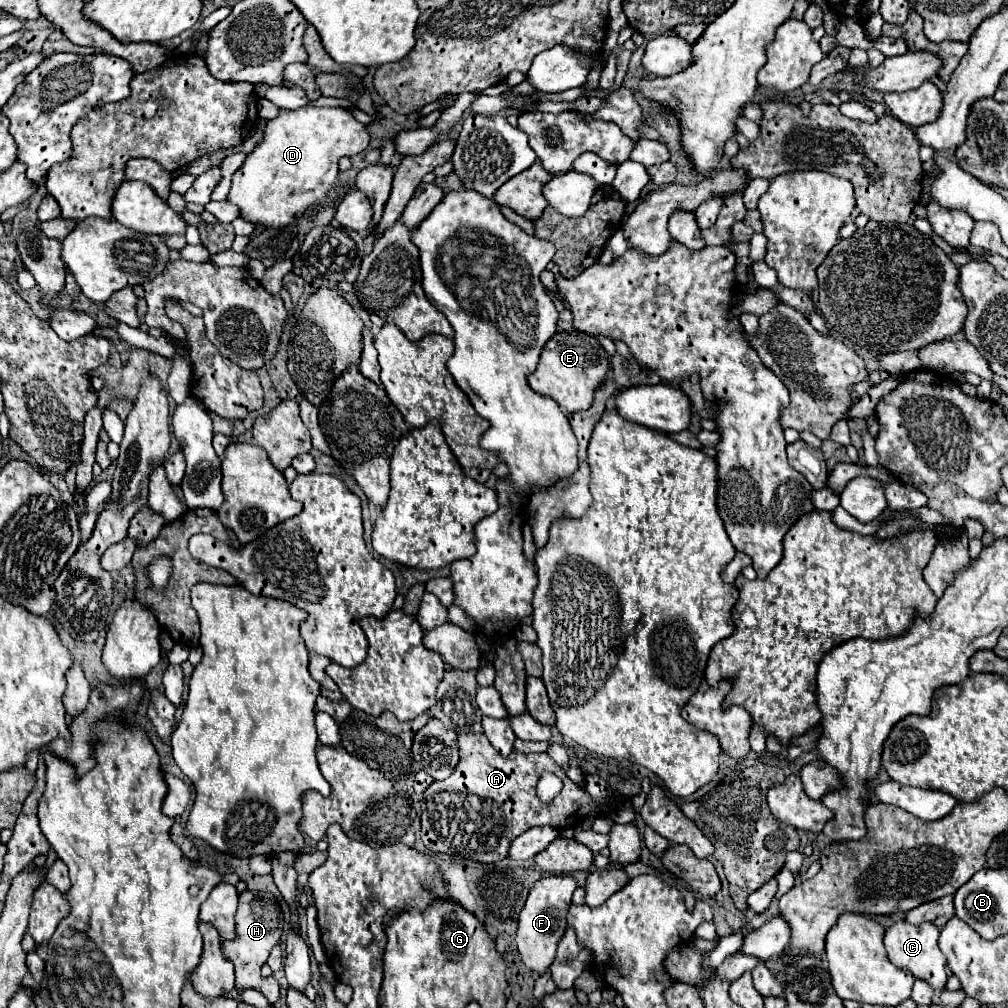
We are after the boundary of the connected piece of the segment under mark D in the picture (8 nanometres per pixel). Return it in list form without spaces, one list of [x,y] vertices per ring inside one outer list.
[[[303,106],[297,110],[281,110],[277,118],[269,120],[265,128],[263,142],[247,156],[245,164],[233,174],[233,184],[227,196],[229,204],[235,204],[241,212],[241,218],[269,228],[293,226],[303,218],[311,218],[319,206],[329,202],[329,194],[339,186],[339,158],[353,158],[361,154],[369,144],[367,126],[357,122],[343,108],[317,108]]]

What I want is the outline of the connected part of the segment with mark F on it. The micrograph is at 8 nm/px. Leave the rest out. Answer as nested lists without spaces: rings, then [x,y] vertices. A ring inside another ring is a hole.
[[[547,876],[537,880],[529,892],[529,898],[519,914],[519,930],[517,930],[515,942],[523,964],[529,970],[533,970],[533,974],[543,974],[545,970],[549,970],[551,962],[555,960],[557,940],[563,936],[567,928],[565,914],[571,906],[571,896],[575,888],[577,888],[577,882],[573,876]]]

